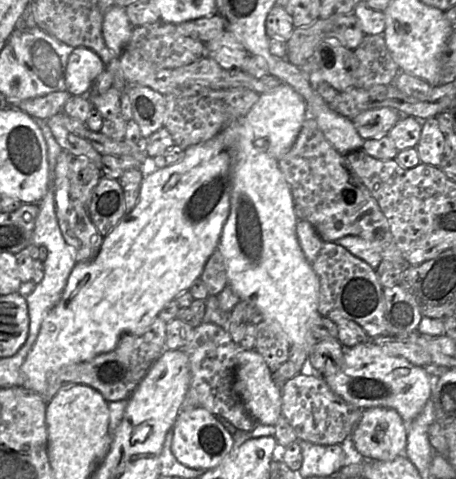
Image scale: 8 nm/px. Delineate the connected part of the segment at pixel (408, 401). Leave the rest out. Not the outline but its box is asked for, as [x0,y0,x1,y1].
[321,341,440,433]

